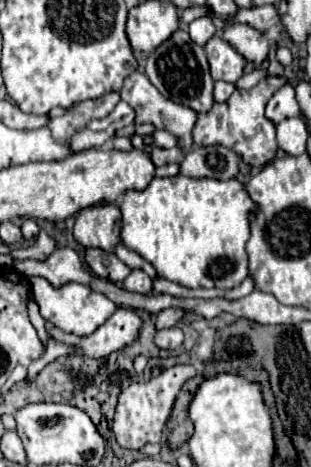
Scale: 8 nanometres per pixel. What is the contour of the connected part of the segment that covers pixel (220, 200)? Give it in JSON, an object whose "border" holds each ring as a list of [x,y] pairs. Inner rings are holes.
{"border":[[[156,177],[144,191],[126,191],[120,205],[120,237],[130,251],[152,263],[156,273],[168,281],[190,289],[232,289],[248,277],[246,243],[252,207],[254,203],[238,179]]]}

